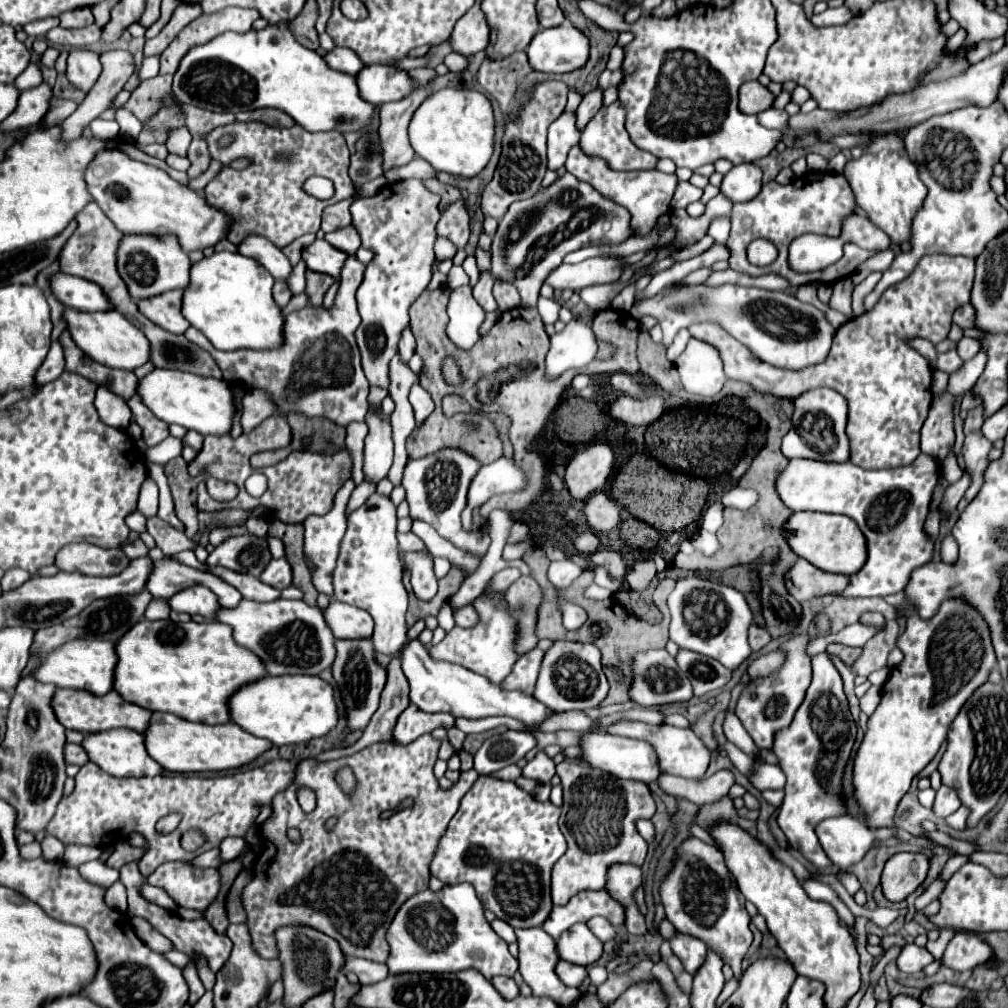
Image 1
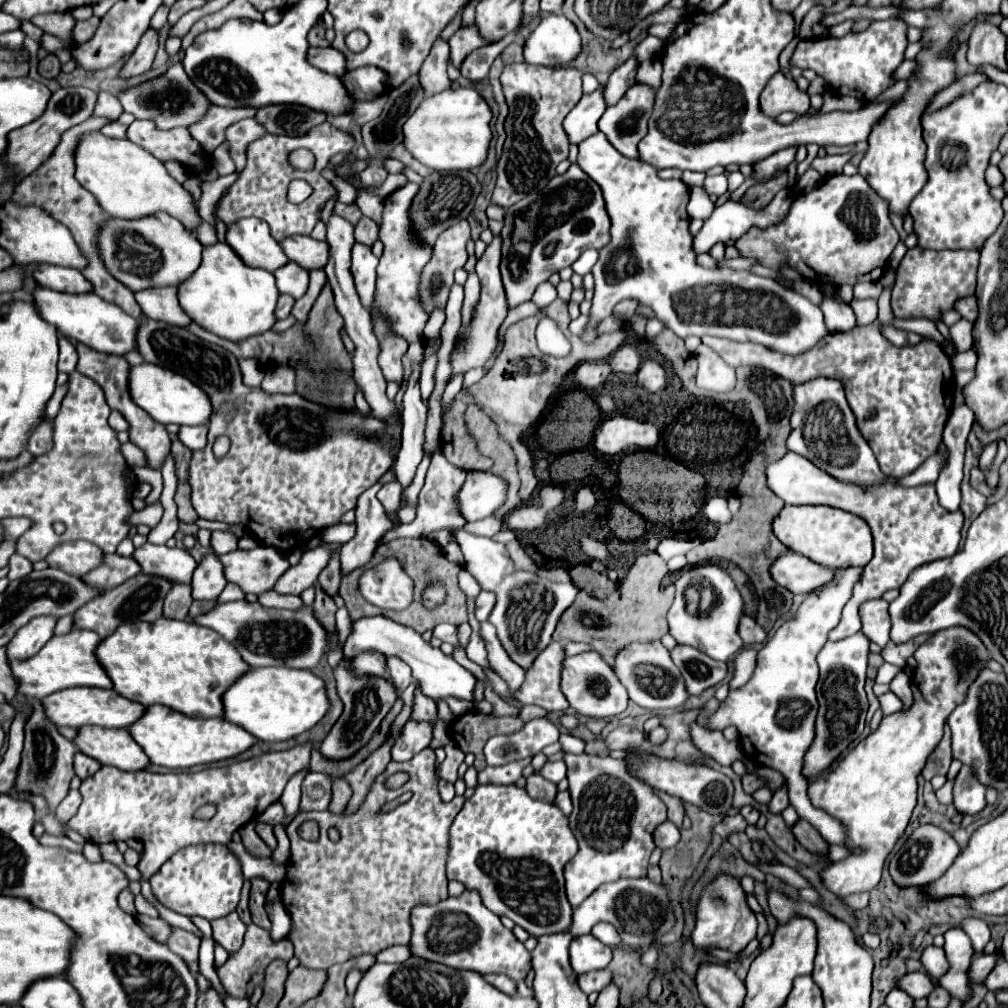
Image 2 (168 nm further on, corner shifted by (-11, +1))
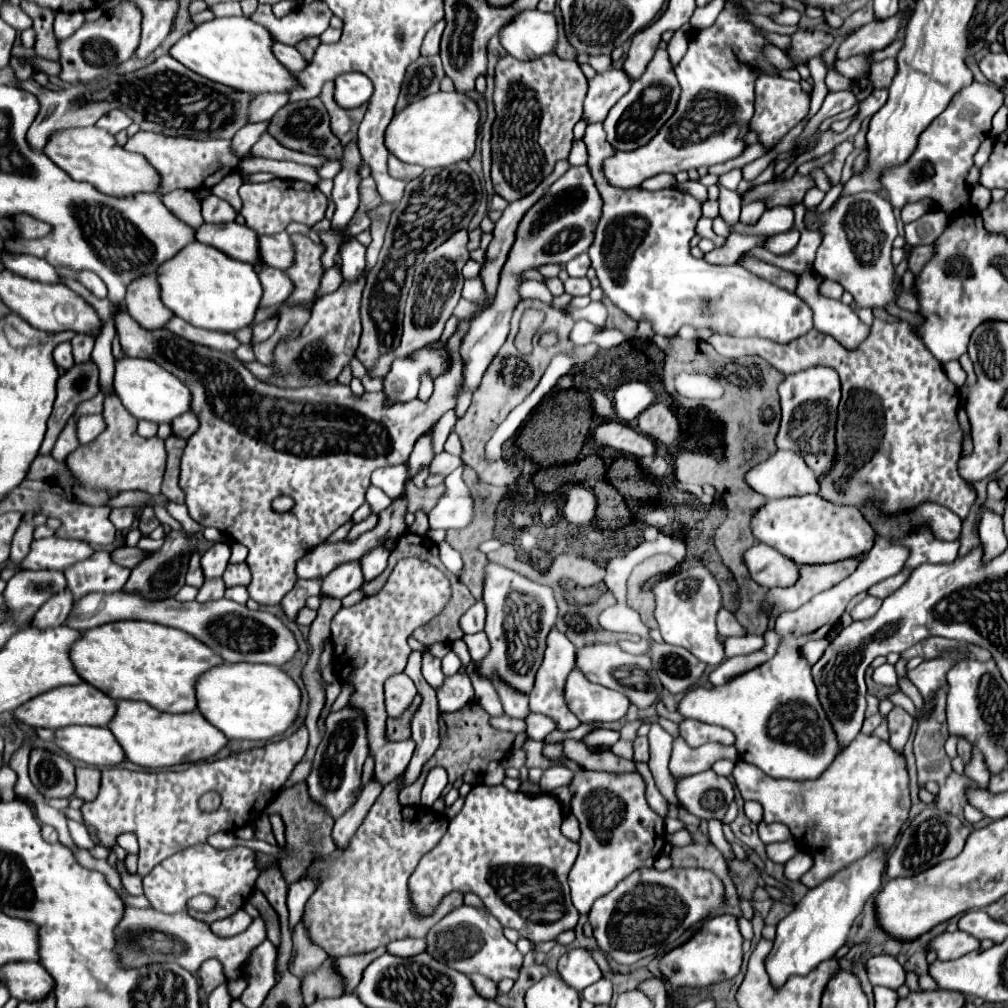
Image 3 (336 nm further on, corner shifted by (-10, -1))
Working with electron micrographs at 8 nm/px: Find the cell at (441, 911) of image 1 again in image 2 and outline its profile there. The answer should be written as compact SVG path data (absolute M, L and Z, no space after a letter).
M464 890L460 896L450 896L436 906L412 908L412 956L428 962L438 962L456 970L474 970L478 974L506 974L516 982L522 982L530 972L530 952L512 930L504 928L500 918L484 906L478 890Z

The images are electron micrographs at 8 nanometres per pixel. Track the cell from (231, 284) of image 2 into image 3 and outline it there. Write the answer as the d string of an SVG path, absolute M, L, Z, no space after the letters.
M201 242L187 244L177 256L167 260L157 274L163 304L175 316L207 330L235 332L249 326L263 294L259 276L255 276L251 264L229 258L221 250Z

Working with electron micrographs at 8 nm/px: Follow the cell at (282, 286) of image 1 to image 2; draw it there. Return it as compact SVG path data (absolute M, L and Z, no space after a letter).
M282 294L278 298L278 306L276 306L276 318L286 318L290 312L292 312L292 306L294 306L294 298L288 296L288 294Z

